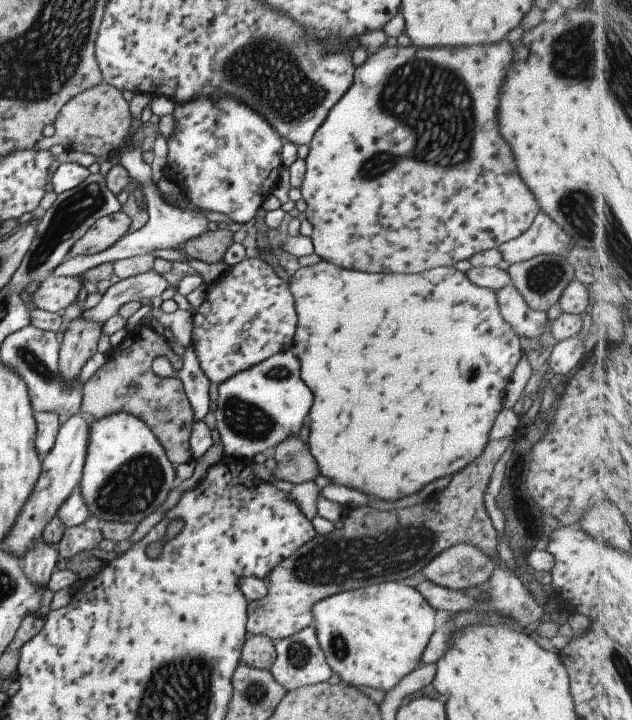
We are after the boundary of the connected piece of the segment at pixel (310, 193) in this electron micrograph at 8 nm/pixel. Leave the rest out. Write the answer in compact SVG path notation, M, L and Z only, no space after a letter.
M499 42L497 46L491 46L491 48L471 46L463 50L417 48L411 44L394 47L380 46L355 67L351 86L329 110L312 136L308 155L304 158L306 170L299 184L300 198L306 204L305 218L312 227L310 241L314 253L321 258L321 261L339 268L366 273L420 273L441 266L453 267L455 262L468 260L477 252L497 249L499 244L517 238L531 226L535 214L540 211L538 202L519 178L511 150L507 142L501 138L499 126L497 126L499 90L503 86L511 60L513 60L513 50L507 42Z

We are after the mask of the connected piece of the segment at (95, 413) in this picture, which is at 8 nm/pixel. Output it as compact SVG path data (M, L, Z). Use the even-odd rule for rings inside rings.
M139 324L133 331L127 332L123 340L111 348L105 362L83 383L80 410L83 414L90 418L95 418L95 420L99 420L103 416L109 416L113 412L133 414L151 430L159 444L163 447L169 462L176 466L191 460L189 436L194 422L193 412L179 378L160 378L151 371L151 362L157 356L166 358L173 370L178 371L182 367L182 358L171 351L171 348L167 346L165 338L157 334L150 325Z

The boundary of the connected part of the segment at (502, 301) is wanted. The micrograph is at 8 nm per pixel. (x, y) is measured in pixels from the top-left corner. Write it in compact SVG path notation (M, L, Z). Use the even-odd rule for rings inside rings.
M511 283L493 292L503 320L517 336L533 340L545 332L543 328L548 321L546 312L531 310Z

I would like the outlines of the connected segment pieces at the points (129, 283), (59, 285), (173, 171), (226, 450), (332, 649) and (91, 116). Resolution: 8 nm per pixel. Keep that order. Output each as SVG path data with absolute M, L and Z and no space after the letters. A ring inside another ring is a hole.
M153 269L116 280L112 285L105 285L99 302L88 310L83 309L80 316L83 320L103 324L113 314L117 314L117 310L125 302L157 298L167 286L165 278L156 271L153 272Z
M47 276L39 281L36 290L28 295L35 308L60 314L59 310L67 308L79 294L79 280L77 276L59 277Z
M197 96L185 104L172 103L174 132L171 137L164 138L167 158L163 174L167 172L173 176L171 180L181 188L183 196L193 208L223 214L231 222L240 225L254 218L255 212L279 182L279 171L283 168L280 150L284 141L281 136L257 112L229 96Z
M287 350L271 354L243 372L235 372L216 389L213 414L223 455L242 462L251 460L259 452L272 450L291 434L298 436L313 402L309 388L299 378L299 362Z
M385 582L377 586L365 586L347 592L339 592L319 600L311 610L316 640L331 674L338 677L343 685L358 688L364 686L382 690L386 694L403 676L421 665L421 652L435 630L435 610L414 588L402 582Z
M99 82L97 86L91 86L78 92L73 98L65 101L53 122L53 136L41 136L34 144L35 150L49 150L54 145L61 144L71 151L88 152L93 156L101 156L101 159L117 153L121 148L123 138L131 130L131 114L128 101L123 100L121 92L113 86Z

